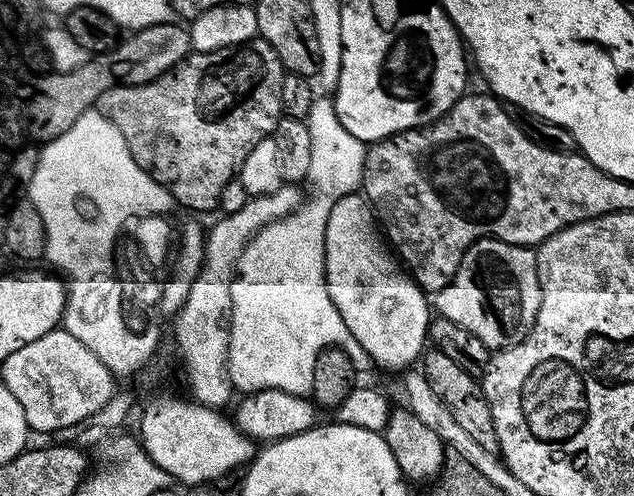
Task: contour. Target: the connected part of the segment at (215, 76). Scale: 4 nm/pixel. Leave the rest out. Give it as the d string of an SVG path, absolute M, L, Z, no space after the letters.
M254 39L242 45L227 47L219 51L190 52L189 56L183 58L179 63L175 63L175 67L171 67L171 71L159 75L159 79L155 79L151 83L116 85L114 89L102 95L99 102L99 111L108 121L115 123L115 127L119 127L135 163L139 163L141 170L147 175L151 175L151 179L155 179L155 183L164 187L172 195L178 206L182 205L185 209L194 209L197 213L205 213L208 209L216 210L220 206L223 187L227 187L227 183L231 183L240 174L247 155L251 155L251 151L255 151L255 145L263 138L271 137L277 130L277 123L283 116L281 92L283 91L283 81L286 74L287 71L281 66L279 55L275 55L275 51L270 45L266 41Z

